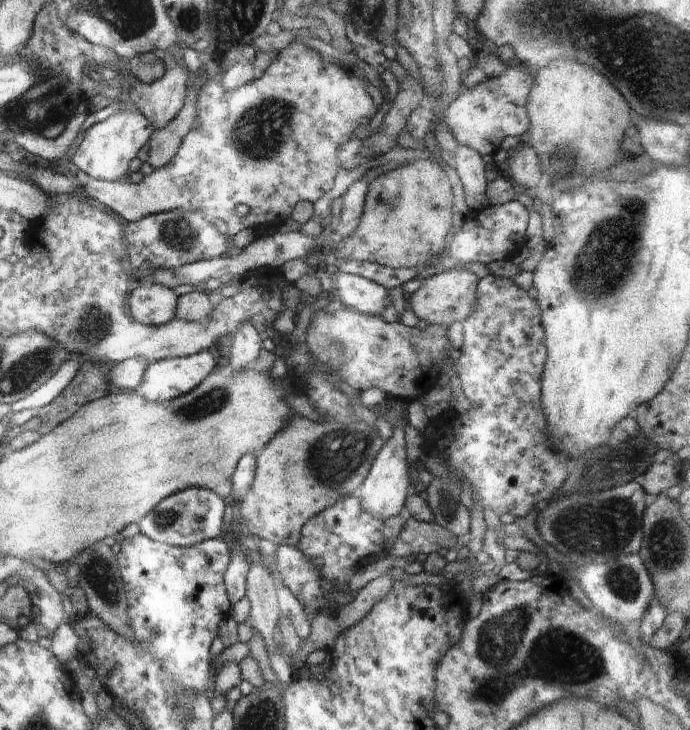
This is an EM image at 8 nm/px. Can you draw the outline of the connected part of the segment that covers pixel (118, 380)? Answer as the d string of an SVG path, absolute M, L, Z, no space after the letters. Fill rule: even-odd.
M134 357L116 363L108 374L108 380L115 390L135 391L142 380L149 362L144 357Z

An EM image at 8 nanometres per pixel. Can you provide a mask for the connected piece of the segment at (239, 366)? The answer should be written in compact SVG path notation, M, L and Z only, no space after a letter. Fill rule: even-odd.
M240 326L232 335L231 356L229 359L229 368L234 372L244 372L252 368L256 358L263 349L263 337L254 326Z

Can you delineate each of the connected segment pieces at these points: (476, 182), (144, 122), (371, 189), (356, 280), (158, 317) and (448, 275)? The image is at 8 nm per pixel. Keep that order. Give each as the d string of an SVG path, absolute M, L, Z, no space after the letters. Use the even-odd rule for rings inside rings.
M458 145L458 150L453 154L454 167L462 186L464 186L465 202L470 208L482 208L488 204L486 190L488 190L488 181L486 181L486 168L482 155L468 146Z
M130 110L118 111L108 119L96 122L91 128L82 134L72 147L70 162L76 164L93 179L107 181L127 180L131 174L129 170L130 162L137 157L140 149L148 144L156 130L149 120L137 112Z
M418 160L418 162L410 164L410 166L396 168L396 170L392 170L392 172L386 172L386 174L376 176L374 180L368 183L364 201L364 210L362 218L360 218L360 224L358 224L358 228L356 229L356 232L353 232L352 236L344 238L344 240L340 240L340 242L338 242L338 247L335 250L336 256L339 260L360 262L368 261L390 267L391 269L414 268L414 266L418 266L418 264L431 264L430 260L432 260L432 258L440 257L438 254L440 254L440 252L442 252L442 248L444 248L444 239L452 228L452 197L452 185L450 185L448 176L442 172L442 168L440 168L438 164L434 164L434 162L430 162L430 160Z
M339 273L335 288L337 298L345 308L354 309L360 314L380 317L386 306L393 304L390 290L386 287L350 273Z
M161 284L139 285L128 294L127 311L131 317L143 325L163 325L175 318L178 294L174 289Z
M466 270L445 271L424 279L419 289L413 292L408 298L408 305L419 320L426 320L429 325L440 324L440 326L450 327L456 322L462 323L462 320L470 316L472 302L477 300L476 284L478 276L470 274Z

